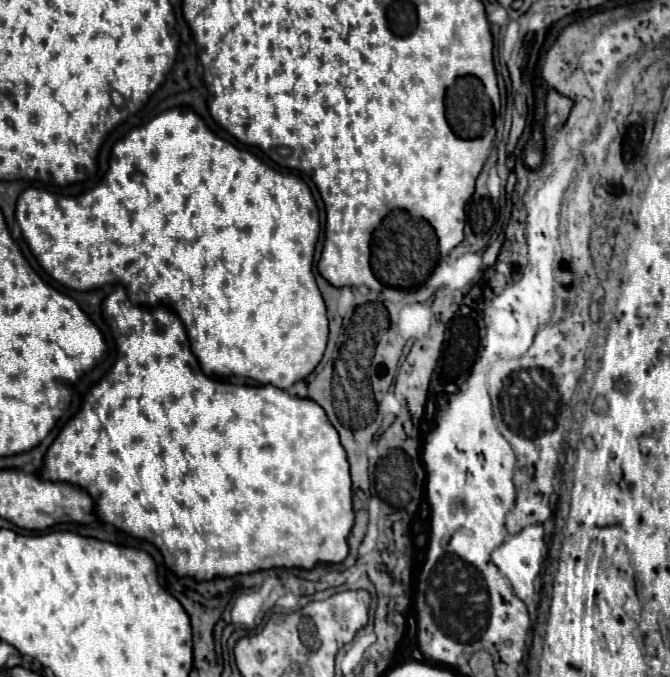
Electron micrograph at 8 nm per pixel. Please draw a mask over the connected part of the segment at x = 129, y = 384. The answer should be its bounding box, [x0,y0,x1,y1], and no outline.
[43,285,355,581]

